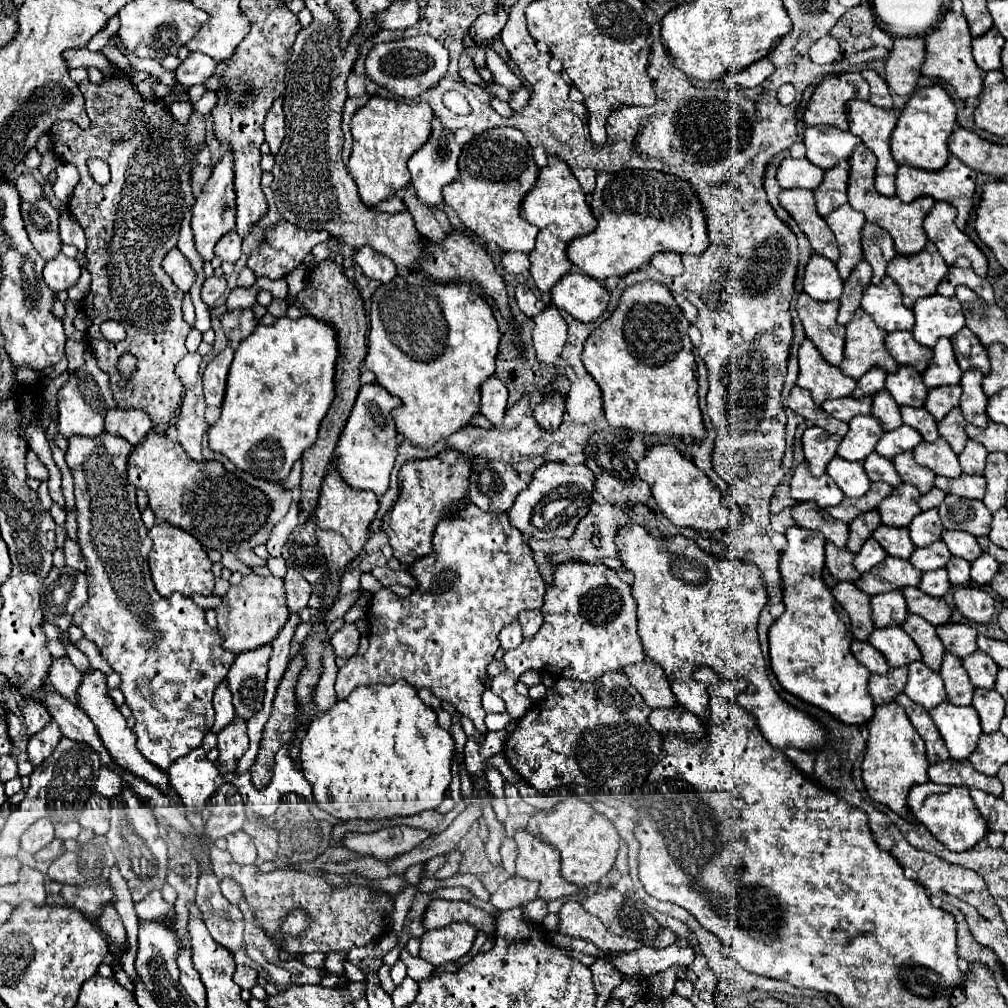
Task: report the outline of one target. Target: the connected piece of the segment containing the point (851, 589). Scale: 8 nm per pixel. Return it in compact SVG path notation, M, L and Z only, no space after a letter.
M852 582L836 584L832 588L832 594L850 616L854 638L856 640L868 640L868 636L874 630L870 596L866 592L860 592L860 588L856 588Z

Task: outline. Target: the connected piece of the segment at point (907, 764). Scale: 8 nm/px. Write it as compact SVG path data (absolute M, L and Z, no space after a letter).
M894 700L876 706L874 716L868 720L866 728L868 728L868 740L866 740L866 752L862 762L862 780L866 792L872 800L888 806L900 816L906 816L910 814L906 804L910 786L928 780L926 774L928 758L924 752L924 742L920 740L920 736L916 736L912 722L908 720L908 716L904 716L904 710Z

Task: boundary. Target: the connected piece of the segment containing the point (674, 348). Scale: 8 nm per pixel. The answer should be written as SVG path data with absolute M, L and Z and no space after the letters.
M640 282L630 286L616 312L602 322L586 340L582 362L588 374L602 390L604 416L612 428L628 428L636 434L678 436L702 442L706 438L702 414L698 408L698 378L692 344L688 338L688 320L684 318L674 296L660 282Z

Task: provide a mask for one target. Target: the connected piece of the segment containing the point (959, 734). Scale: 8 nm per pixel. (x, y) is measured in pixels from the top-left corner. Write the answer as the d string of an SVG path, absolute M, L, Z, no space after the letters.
M946 700L938 708L932 708L930 716L946 742L950 758L968 758L982 736L978 712L972 706L954 706Z

